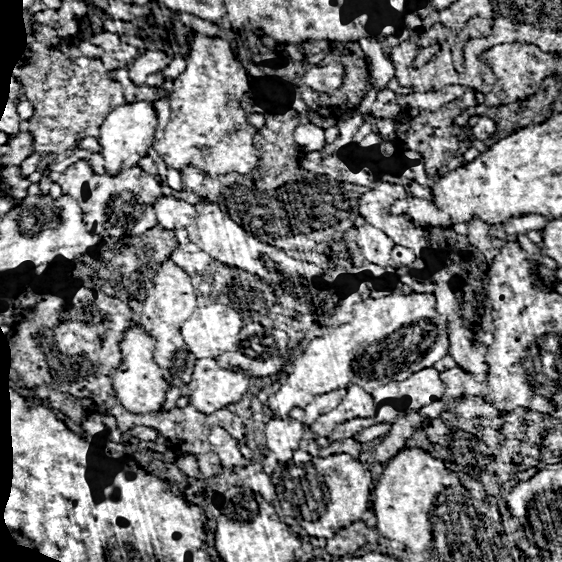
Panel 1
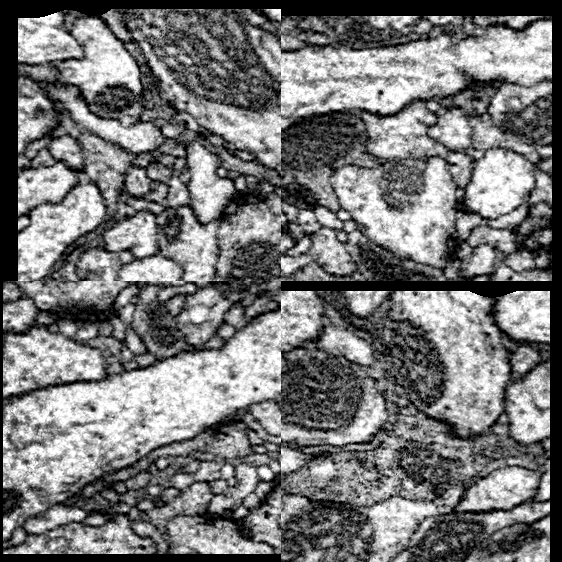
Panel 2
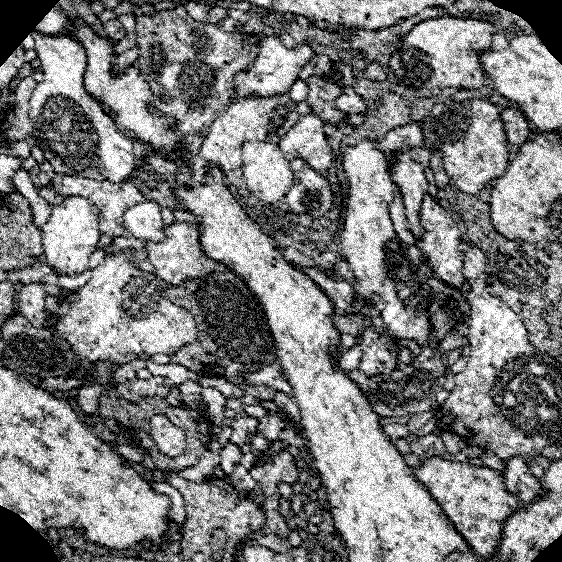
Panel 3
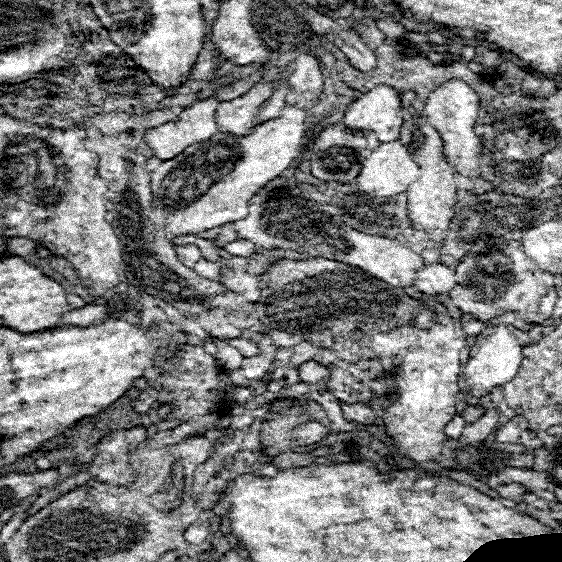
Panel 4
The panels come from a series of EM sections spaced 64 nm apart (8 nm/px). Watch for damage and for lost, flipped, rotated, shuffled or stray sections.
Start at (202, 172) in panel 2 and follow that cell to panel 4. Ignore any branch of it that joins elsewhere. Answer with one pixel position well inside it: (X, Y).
(452, 110)

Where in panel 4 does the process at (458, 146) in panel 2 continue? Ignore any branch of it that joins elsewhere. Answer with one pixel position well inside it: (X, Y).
(432, 278)

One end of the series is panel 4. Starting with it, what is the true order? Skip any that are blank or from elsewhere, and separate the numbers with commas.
4, 1, 3, 2

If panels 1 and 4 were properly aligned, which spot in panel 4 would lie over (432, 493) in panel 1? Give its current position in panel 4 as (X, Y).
(149, 34)

